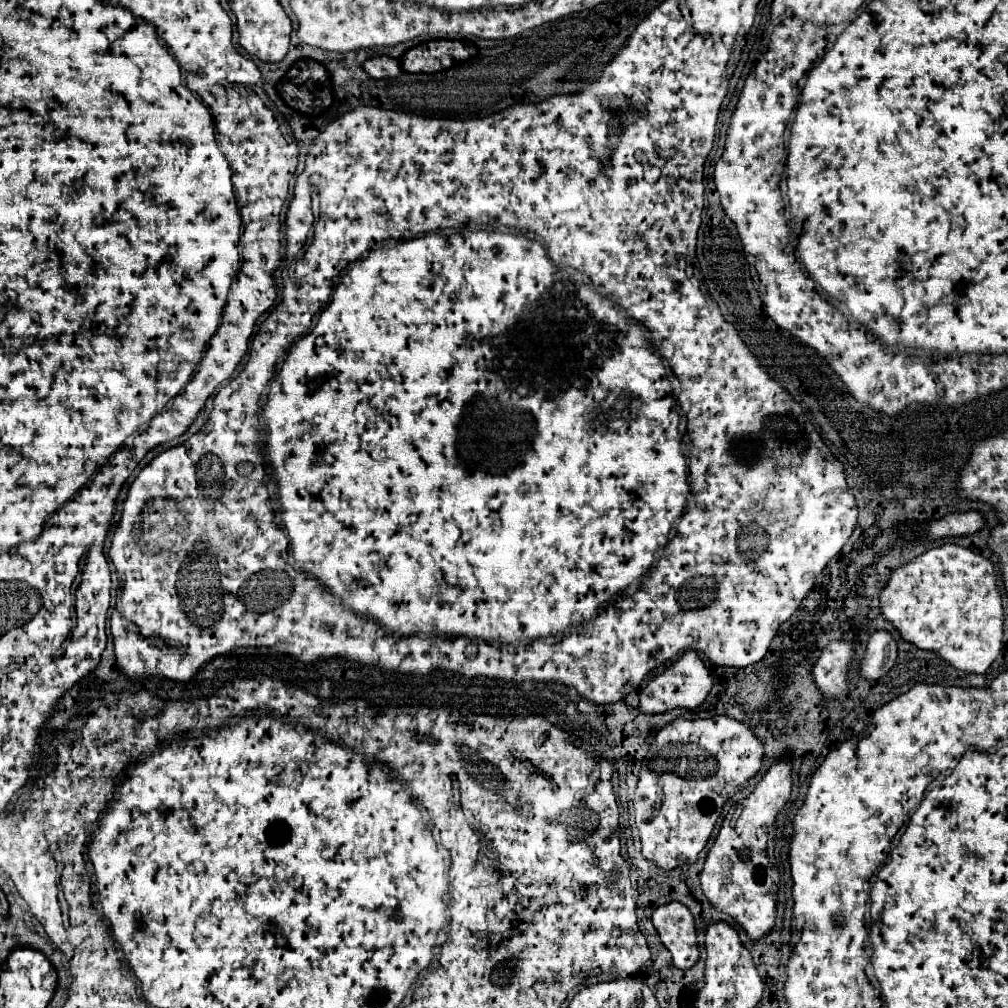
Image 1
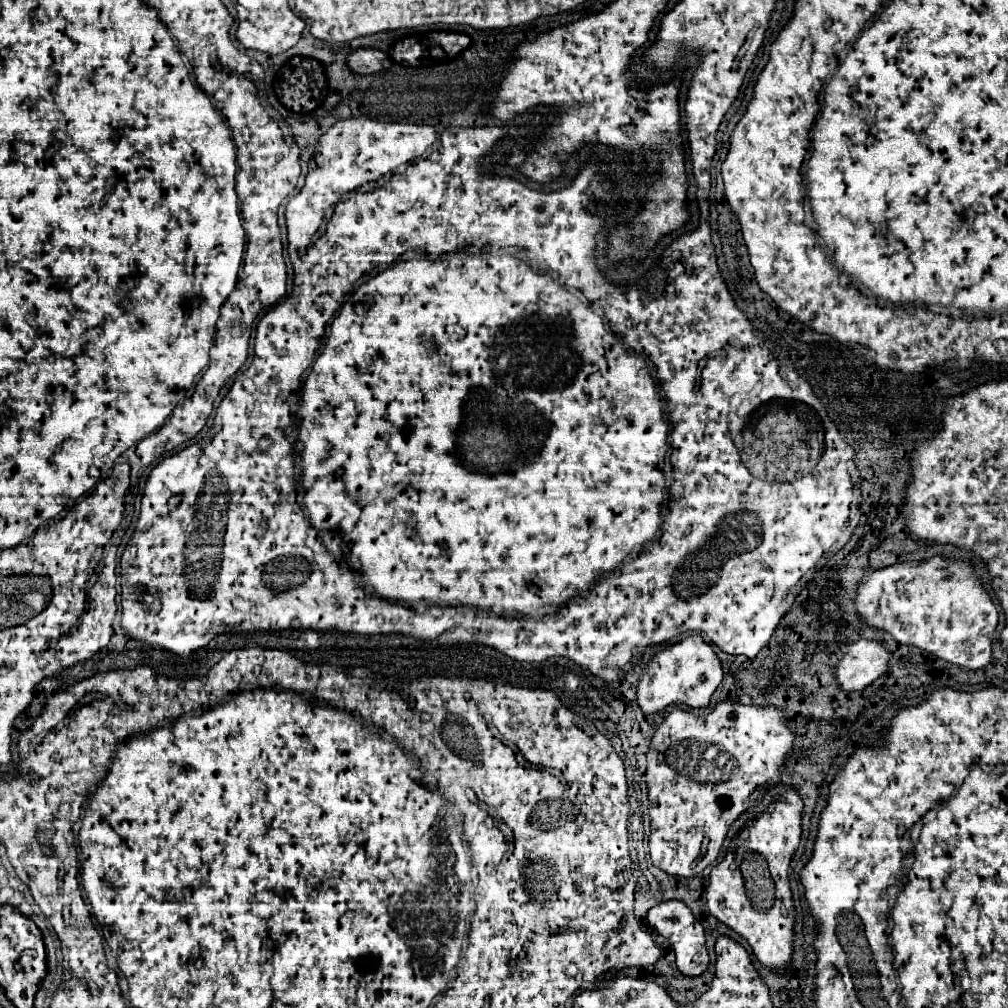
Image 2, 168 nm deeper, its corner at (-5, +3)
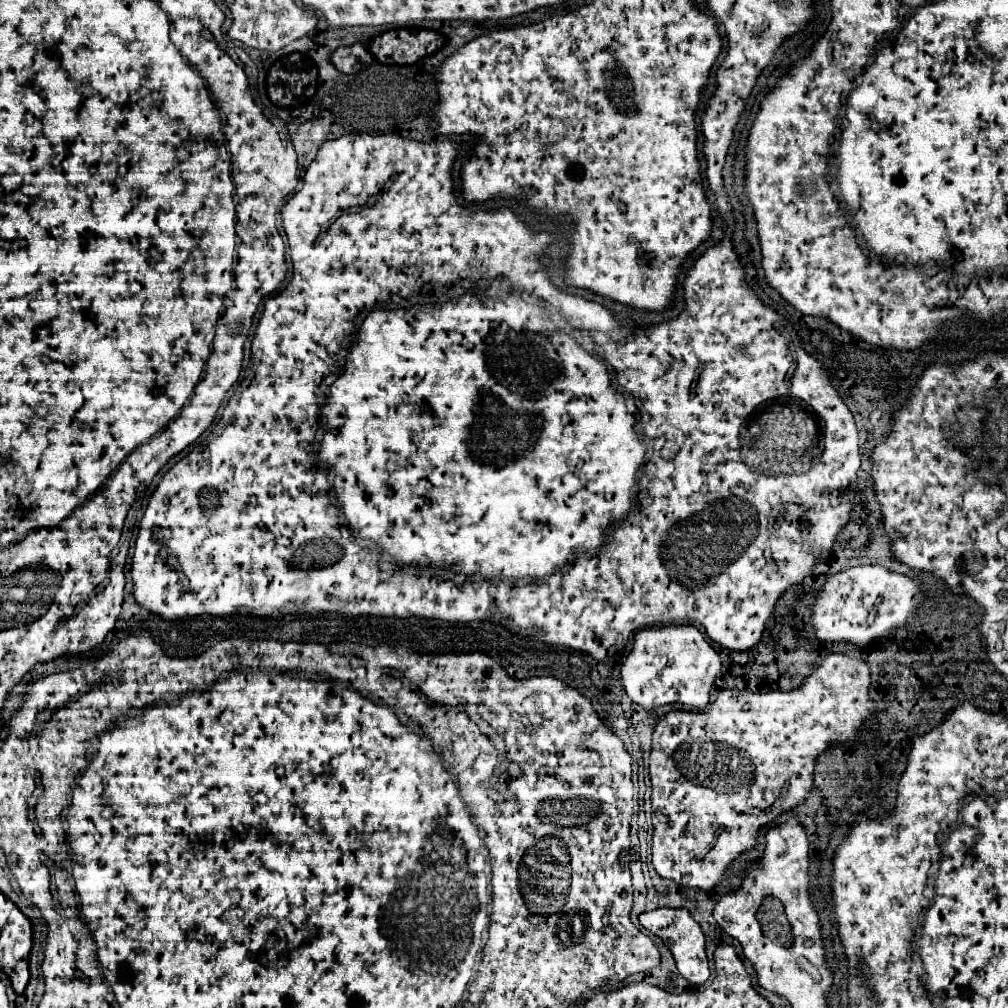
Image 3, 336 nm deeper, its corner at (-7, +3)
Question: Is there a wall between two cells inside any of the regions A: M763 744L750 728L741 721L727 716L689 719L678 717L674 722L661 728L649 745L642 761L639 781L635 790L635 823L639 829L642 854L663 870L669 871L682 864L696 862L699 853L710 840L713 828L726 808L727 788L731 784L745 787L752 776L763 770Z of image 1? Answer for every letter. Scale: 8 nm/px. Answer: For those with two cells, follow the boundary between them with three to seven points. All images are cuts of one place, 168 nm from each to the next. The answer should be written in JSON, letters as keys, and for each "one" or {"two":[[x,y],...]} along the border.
{"A":"one"}

